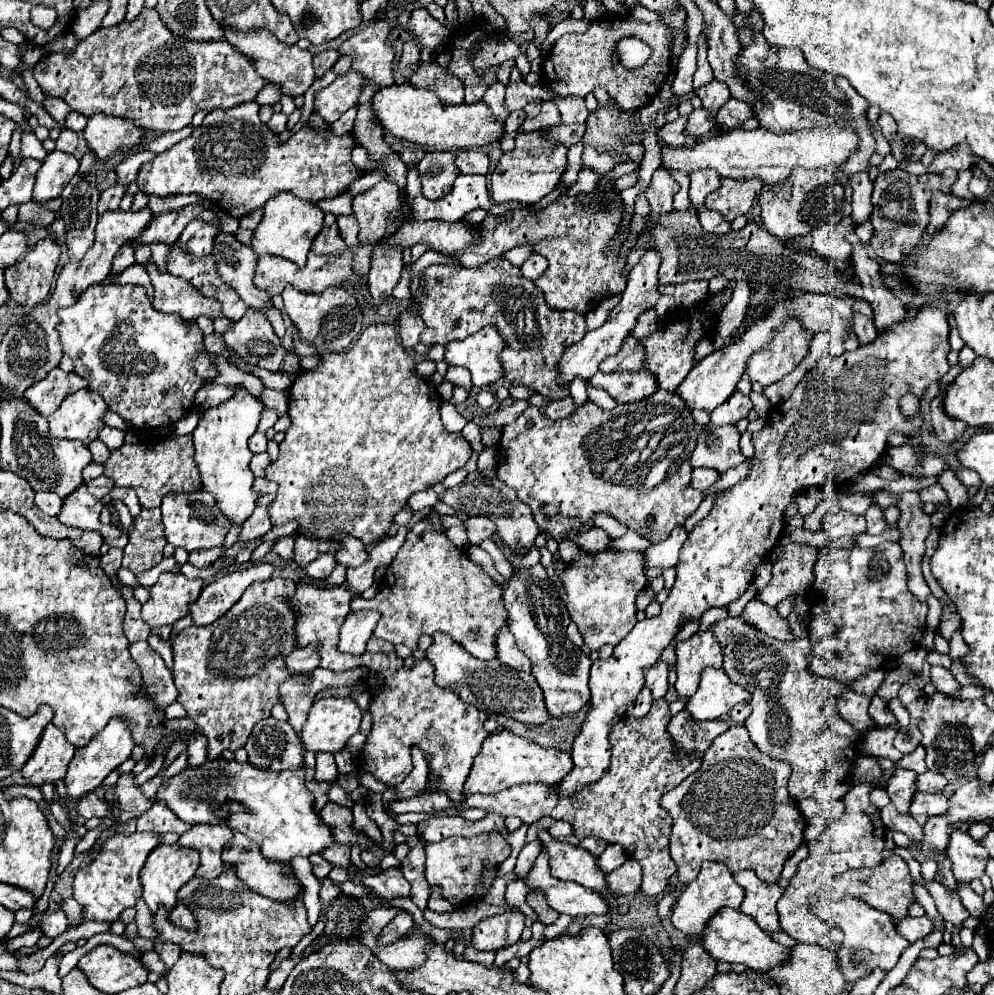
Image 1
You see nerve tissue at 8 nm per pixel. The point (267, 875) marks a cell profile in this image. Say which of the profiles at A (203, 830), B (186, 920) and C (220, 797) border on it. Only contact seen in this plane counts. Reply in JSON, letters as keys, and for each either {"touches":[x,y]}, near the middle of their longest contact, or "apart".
{"A":{"touches":[224,849]},"B":"apart","C":{"touches":[259,848]}}

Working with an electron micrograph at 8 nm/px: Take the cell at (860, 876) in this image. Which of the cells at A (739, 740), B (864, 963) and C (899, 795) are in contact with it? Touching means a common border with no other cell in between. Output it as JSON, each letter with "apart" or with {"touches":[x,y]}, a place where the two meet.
{"A":"apart","B":{"touches":[869,905]},"C":"apart"}

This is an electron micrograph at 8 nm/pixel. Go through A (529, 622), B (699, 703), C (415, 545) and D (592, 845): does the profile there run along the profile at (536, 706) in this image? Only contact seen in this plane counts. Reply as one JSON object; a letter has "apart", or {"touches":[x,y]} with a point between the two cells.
{"A":{"touches":[542,694]},"B":"apart","C":{"touches":[462,647]},"D":"apart"}

